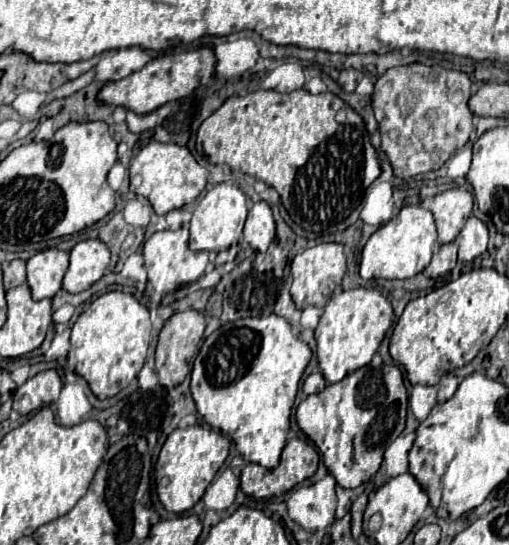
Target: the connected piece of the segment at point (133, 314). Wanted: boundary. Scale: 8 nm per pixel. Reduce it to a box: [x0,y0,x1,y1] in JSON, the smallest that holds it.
[67,291,151,397]

